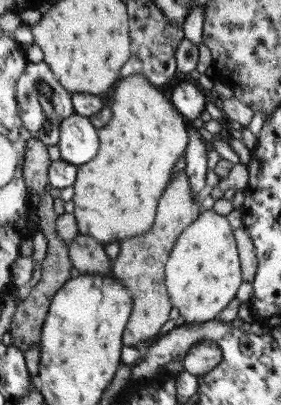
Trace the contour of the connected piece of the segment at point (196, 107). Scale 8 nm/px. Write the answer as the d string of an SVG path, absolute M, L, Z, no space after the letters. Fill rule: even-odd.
M177 82L169 90L171 103L187 121L200 117L206 110L206 102L212 97L200 87L186 82Z

